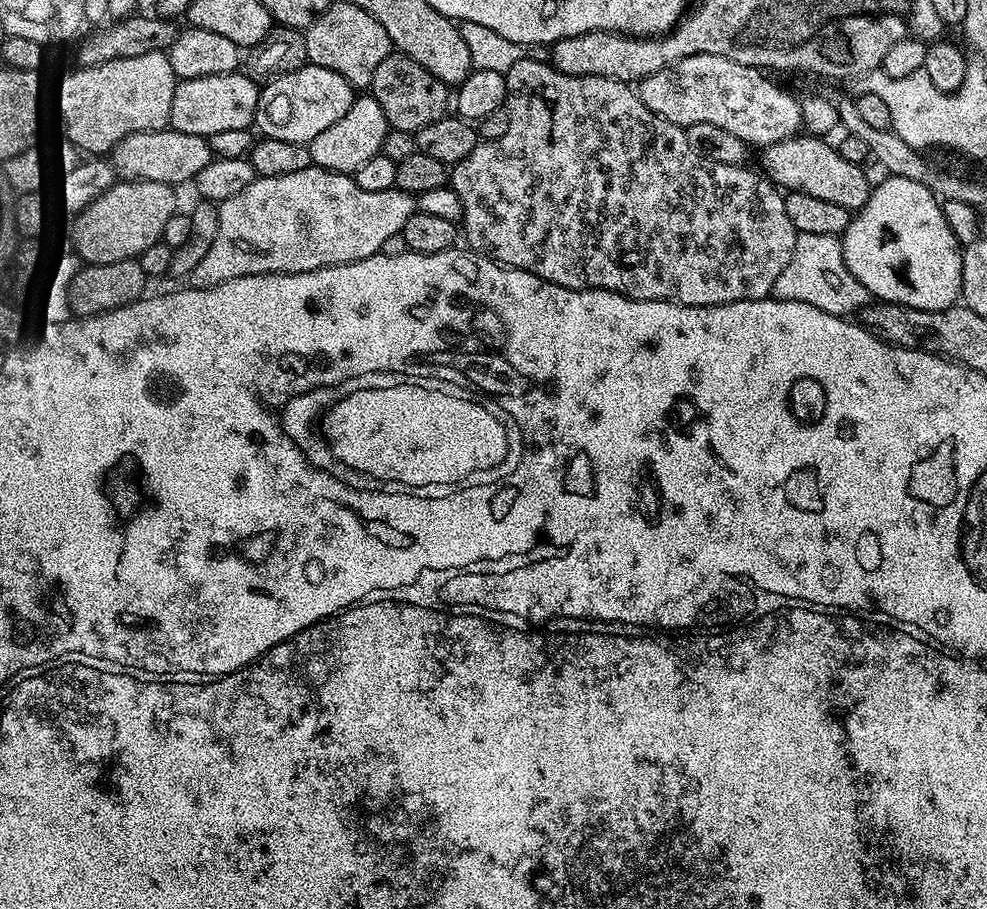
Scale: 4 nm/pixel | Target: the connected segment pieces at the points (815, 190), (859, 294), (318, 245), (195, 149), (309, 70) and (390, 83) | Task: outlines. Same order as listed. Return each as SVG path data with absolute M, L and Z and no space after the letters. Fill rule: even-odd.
M799 134L774 142L759 154L763 175L773 184L788 192L810 194L814 198L823 198L849 210L858 210L870 198L873 185L868 184L868 176L861 165L846 162L839 147L828 145L827 139L815 134Z
M805 232L797 235L794 254L790 254L786 270L778 274L778 282L774 282L772 287L772 296L777 300L806 302L810 306L818 306L818 310L826 310L826 314L845 318L851 317L851 312L859 313L870 303L866 286L862 286L862 282L850 274L850 266L846 266L841 237Z
M315 166L306 170L294 170L294 174L257 176L250 186L246 186L246 190L242 190L239 194L234 194L234 198L226 198L219 201L218 207L220 212L218 214L217 237L214 239L210 252L206 254L206 258L195 267L193 273L189 274L186 279L187 287L213 288L224 280L233 280L234 278L253 276L254 274L266 274L267 272L313 272L319 268L329 268L339 264L353 264L362 258L370 258L377 255L382 242L386 242L386 238L394 238L394 234L403 232L406 222L410 219L412 213L417 211L416 202L411 192L402 192L397 187L390 190L362 190L362 186L358 186L351 175L342 172L331 172L325 168Z
M175 130L136 132L114 149L114 157L124 170L124 176L133 180L149 180L173 186L195 181L196 175L214 159L212 145L203 136Z
M307 63L303 68L276 80L267 81L261 87L256 107L255 127L260 127L259 135L278 142L309 144L322 130L327 130L350 110L354 99L354 89L342 74L326 70L317 64Z
M395 50L382 58L378 70L374 70L370 94L376 99L378 106L382 106L382 114L386 114L389 129L397 128L413 134L444 118L450 108L449 85L434 78L434 74L426 70L426 66L418 66L414 58Z

